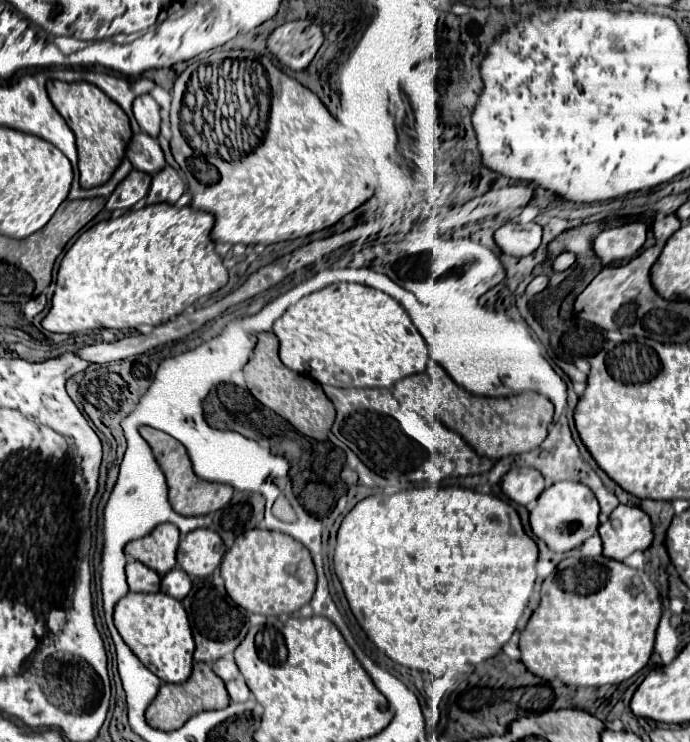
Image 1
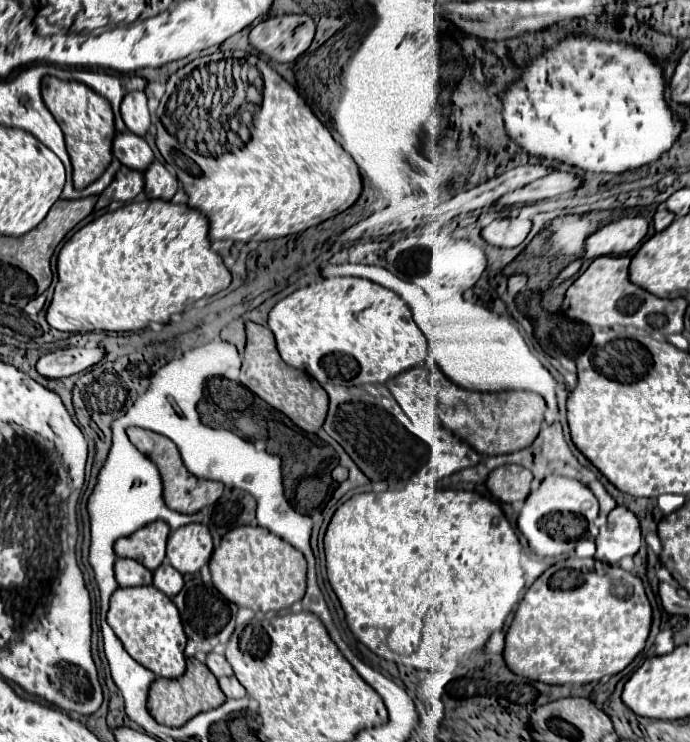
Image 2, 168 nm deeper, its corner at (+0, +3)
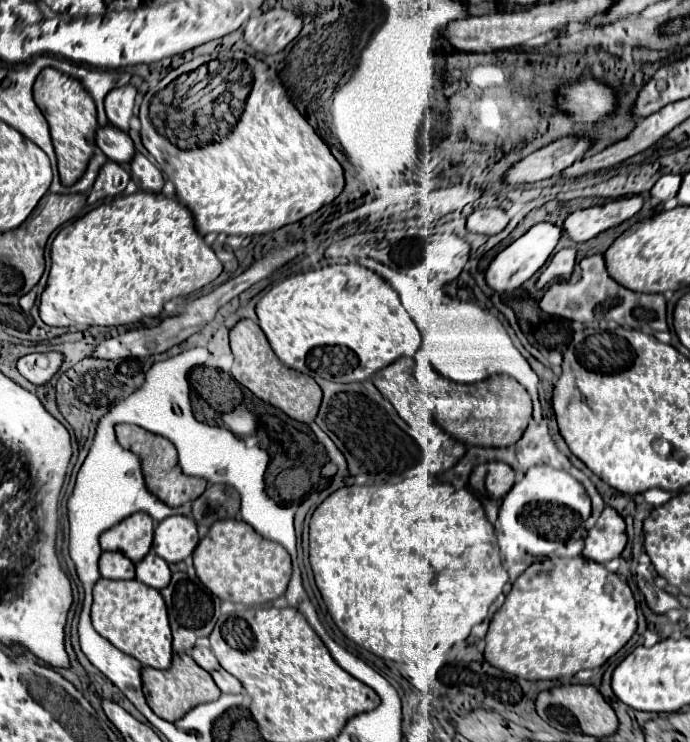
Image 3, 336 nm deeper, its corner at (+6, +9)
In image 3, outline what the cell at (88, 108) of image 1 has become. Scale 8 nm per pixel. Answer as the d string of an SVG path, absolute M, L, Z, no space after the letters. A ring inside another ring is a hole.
M47 67L39 73L39 77L33 85L33 95L35 95L37 107L45 115L49 129L51 129L61 183L71 187L73 183L77 183L81 179L89 159L95 153L95 131L97 131L95 103L91 99L91 95L85 91L85 87L81 85L81 81L77 81L69 75L63 75L53 67Z

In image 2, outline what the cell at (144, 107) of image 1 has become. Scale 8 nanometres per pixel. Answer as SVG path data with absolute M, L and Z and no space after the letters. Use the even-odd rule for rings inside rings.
M131 91L125 95L121 103L121 115L129 131L137 133L139 137L145 137L149 125L151 125L151 113L147 107L147 97L143 91Z

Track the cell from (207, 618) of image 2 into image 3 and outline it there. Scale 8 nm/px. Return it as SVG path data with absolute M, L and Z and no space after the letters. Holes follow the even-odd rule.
M177 571L177 573L173 573L171 583L167 587L163 587L159 593L167 605L175 653L191 649L195 645L197 637L207 637L213 631L213 627L219 619L221 601L207 587L203 587L197 577L189 577L189 573L185 573L185 571Z

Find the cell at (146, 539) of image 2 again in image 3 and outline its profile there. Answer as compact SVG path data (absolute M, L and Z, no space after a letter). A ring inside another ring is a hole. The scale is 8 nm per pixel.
M133 513L101 535L103 551L119 551L133 563L141 561L153 543L155 523L147 513Z

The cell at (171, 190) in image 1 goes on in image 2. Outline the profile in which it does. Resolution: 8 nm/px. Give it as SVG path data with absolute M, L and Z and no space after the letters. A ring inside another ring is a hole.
M153 161L151 167L145 171L145 183L147 183L147 199L165 199L165 201L173 199L179 185L179 181L159 161Z

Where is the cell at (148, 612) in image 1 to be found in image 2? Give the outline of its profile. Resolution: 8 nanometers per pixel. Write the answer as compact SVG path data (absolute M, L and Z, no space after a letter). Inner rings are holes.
M119 587L111 595L107 621L127 653L159 677L177 679L185 673L185 631L173 601L155 587Z

